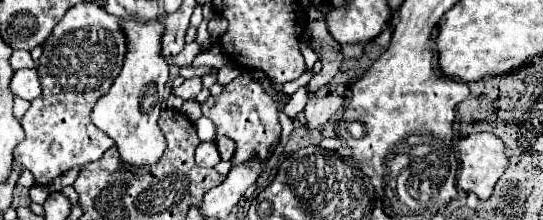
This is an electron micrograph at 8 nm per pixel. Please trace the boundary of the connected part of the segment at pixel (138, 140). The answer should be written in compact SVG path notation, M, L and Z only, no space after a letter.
M123 19L121 31L127 39L127 55L125 55L123 69L113 81L107 95L103 95L91 111L93 123L115 141L121 159L129 165L157 163L167 145L157 125L165 83L169 79L169 65L161 53L163 29L165 27L159 19L151 19L145 23L137 19Z

